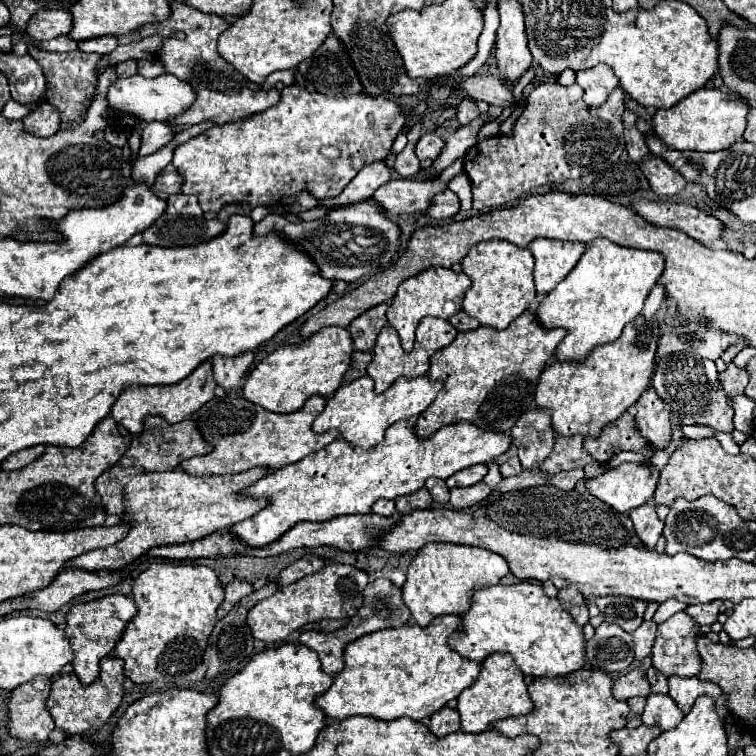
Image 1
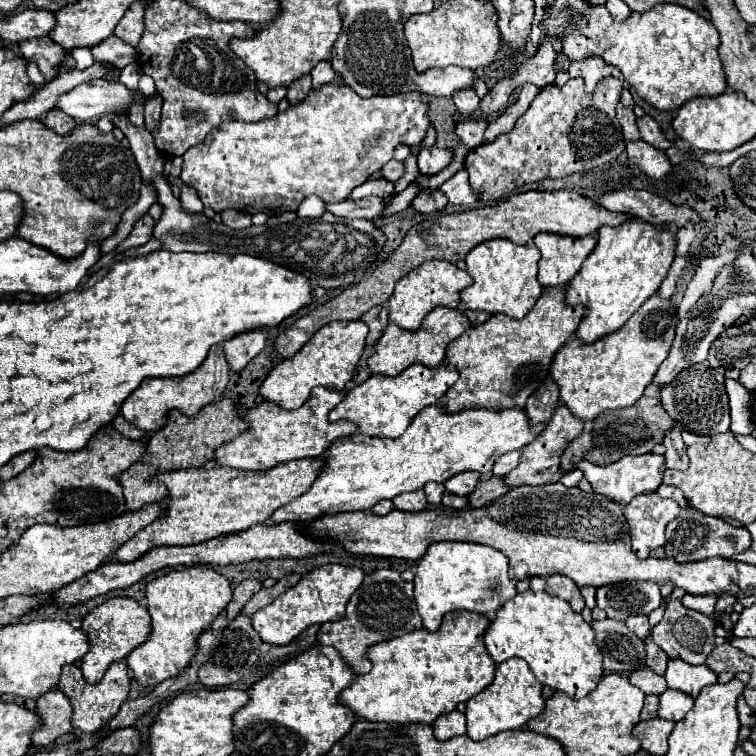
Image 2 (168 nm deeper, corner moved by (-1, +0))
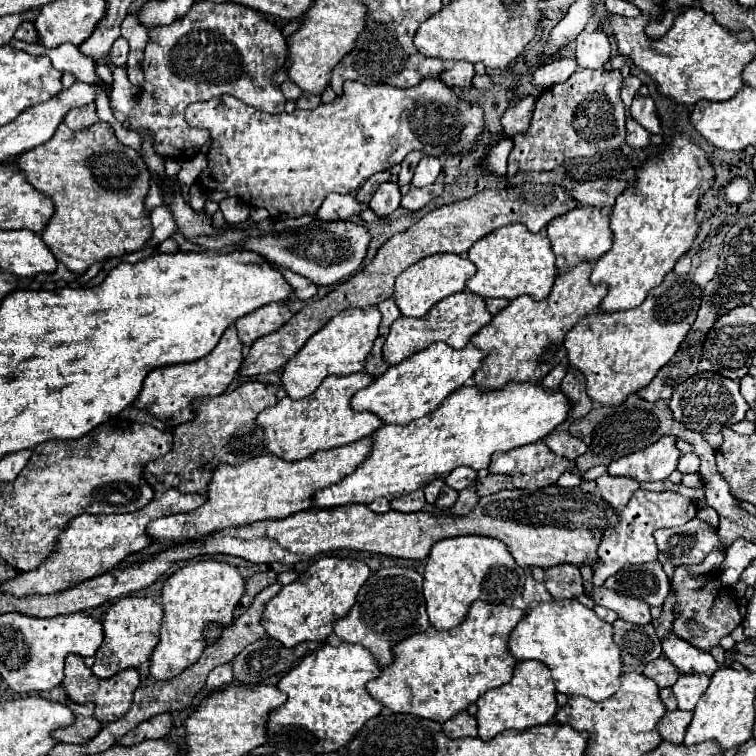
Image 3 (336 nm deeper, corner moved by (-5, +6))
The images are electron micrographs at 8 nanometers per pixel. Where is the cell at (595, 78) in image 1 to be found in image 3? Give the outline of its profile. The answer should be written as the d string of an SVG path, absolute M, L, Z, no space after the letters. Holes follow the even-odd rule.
M593 30L577 36L575 40L575 60L579 68L603 68L611 58L611 42L605 32Z

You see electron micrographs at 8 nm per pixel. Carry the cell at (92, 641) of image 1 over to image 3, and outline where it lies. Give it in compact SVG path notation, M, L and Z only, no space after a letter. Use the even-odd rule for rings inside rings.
M123 596L115 604L111 604L101 620L105 638L95 654L95 664L91 666L91 672L97 678L109 678L125 668L137 668L139 664L147 662L153 648L159 642L161 618L163 618L163 608L153 598Z

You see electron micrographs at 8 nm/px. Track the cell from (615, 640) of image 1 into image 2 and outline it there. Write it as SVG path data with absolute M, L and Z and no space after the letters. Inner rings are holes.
M619 620L591 622L607 672L631 674L645 666L645 644Z

